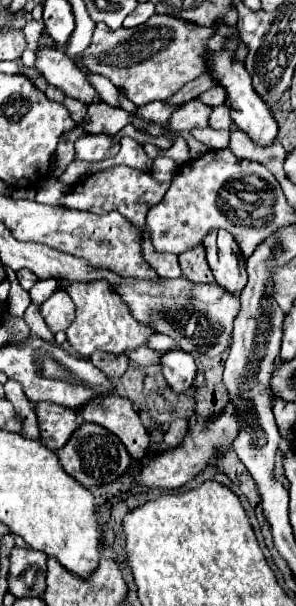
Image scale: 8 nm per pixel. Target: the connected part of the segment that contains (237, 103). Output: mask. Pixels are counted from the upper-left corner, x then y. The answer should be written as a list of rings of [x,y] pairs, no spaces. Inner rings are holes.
[[[219,21],[215,35],[209,39],[209,45],[207,45],[207,67],[215,75],[219,85],[223,85],[227,89],[227,101],[225,103],[231,107],[231,117],[233,117],[235,125],[241,131],[245,131],[253,143],[257,143],[261,147],[269,147],[277,139],[277,131],[279,131],[277,121],[275,121],[271,109],[265,105],[265,101],[261,101],[259,93],[253,89],[247,69],[241,63],[233,61],[235,47],[237,47],[235,31],[225,29],[225,25]]]

